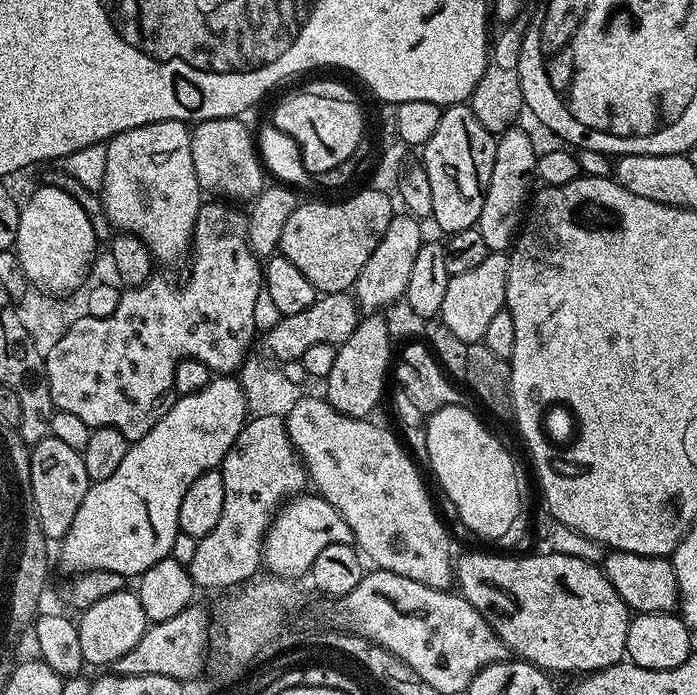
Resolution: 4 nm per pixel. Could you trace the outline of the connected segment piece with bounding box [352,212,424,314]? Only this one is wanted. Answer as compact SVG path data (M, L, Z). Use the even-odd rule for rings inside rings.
M405 212L393 215L390 225L386 228L383 238L379 240L374 253L367 259L366 265L359 272L353 284L354 298L360 310L366 314L374 314L399 300L405 295L410 280L413 263L424 243L421 221Z

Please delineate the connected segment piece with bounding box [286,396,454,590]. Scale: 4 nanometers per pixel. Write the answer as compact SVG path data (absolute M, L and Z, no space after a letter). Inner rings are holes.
M316 396L297 399L294 408L286 413L288 437L304 463L311 487L316 487L313 489L319 496L330 502L330 506L334 506L342 518L346 518L346 526L350 526L355 547L367 559L369 556L376 568L414 578L414 582L422 582L431 588L451 589L454 584L452 544L448 541L443 522L432 509L428 488L415 462L404 453L403 446L386 429L371 422L368 418L360 419L340 413L327 399L320 397L319 400Z

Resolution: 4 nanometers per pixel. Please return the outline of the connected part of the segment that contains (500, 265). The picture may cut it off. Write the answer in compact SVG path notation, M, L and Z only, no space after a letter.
M489 252L482 263L474 266L474 270L467 274L450 276L438 319L449 328L451 334L468 345L483 341L488 323L494 319L494 314L505 311L507 273L507 255L502 252Z

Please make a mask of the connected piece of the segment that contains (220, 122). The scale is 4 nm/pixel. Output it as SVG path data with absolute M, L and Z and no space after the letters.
M239 117L201 120L191 129L191 157L203 193L225 194L228 200L250 202L266 187L266 172L255 137L242 121Z

